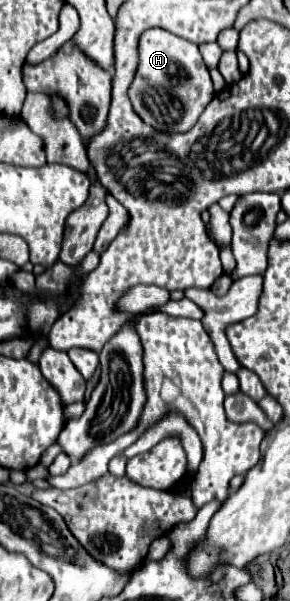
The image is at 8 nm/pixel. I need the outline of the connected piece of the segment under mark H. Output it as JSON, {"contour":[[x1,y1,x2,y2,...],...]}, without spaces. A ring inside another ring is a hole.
{"contour":[[150,28,144,30,138,40,138,68,128,88,128,96,134,112,152,128,160,132,186,132,194,126,194,122,214,96,214,88,208,68,202,62,202,56,194,42,170,34,168,30,162,28],[154,86,162,86,166,90,166,96,162,98,162,104,152,104,150,110,148,106,144,106,142,92]]}

